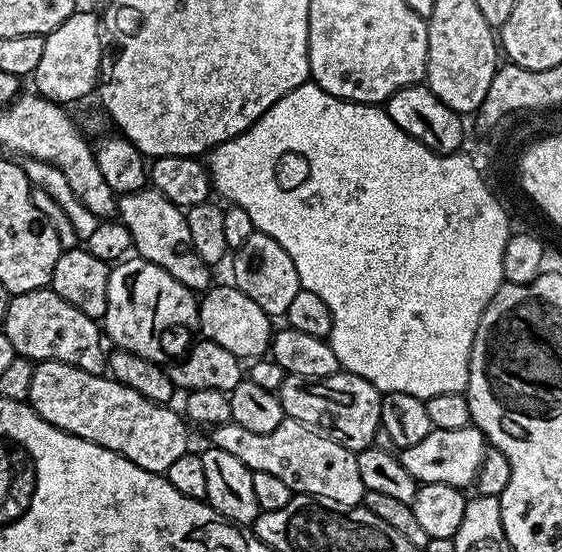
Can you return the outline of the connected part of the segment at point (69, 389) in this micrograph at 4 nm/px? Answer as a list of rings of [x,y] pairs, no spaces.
[[[43,360],[37,364],[27,403],[51,426],[118,452],[148,472],[164,474],[175,458],[191,448],[180,411],[172,412],[172,407],[143,398],[108,375],[87,374],[87,370],[63,362]]]

